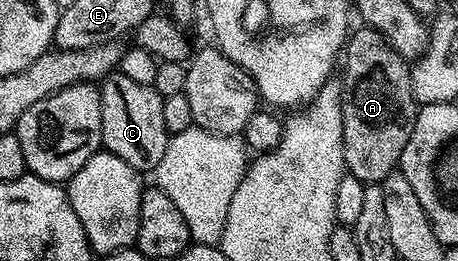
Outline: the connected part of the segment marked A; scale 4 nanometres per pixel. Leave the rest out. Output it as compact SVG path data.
M362 25L361 30L354 29L343 47L343 66L345 75L339 78L341 83L341 111L343 112L343 156L345 169L366 184L381 184L386 176L401 165L403 148L411 140L413 125L417 119L418 103L413 101L410 63L382 34L370 26Z

